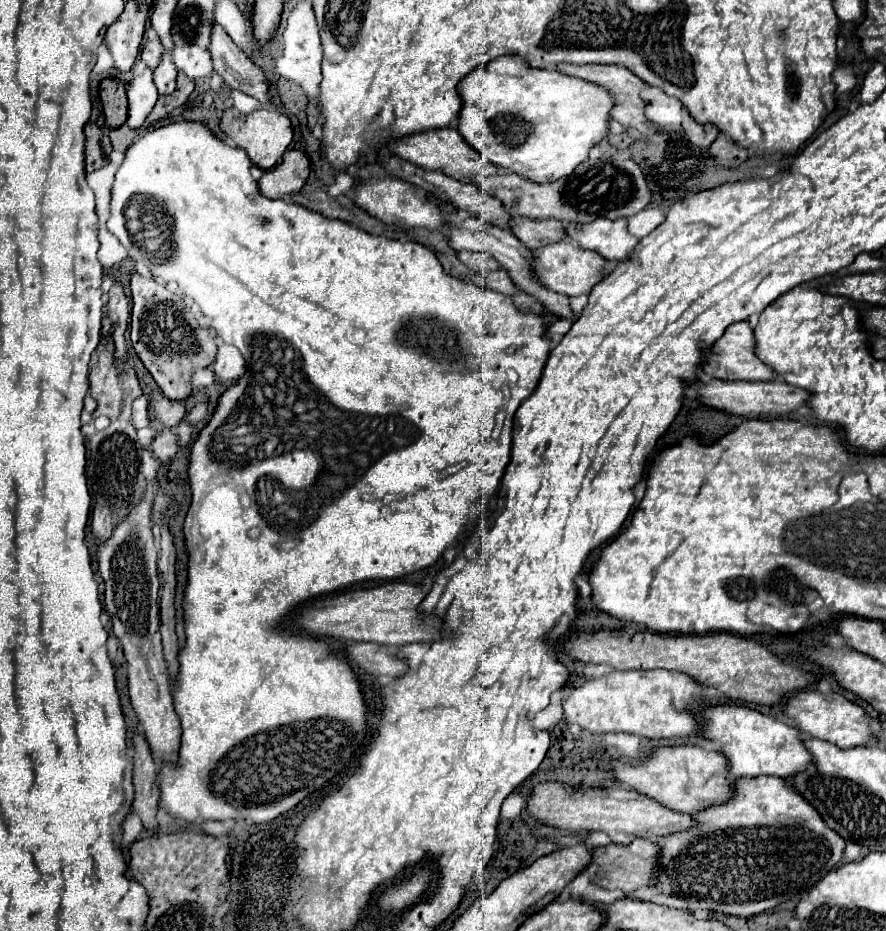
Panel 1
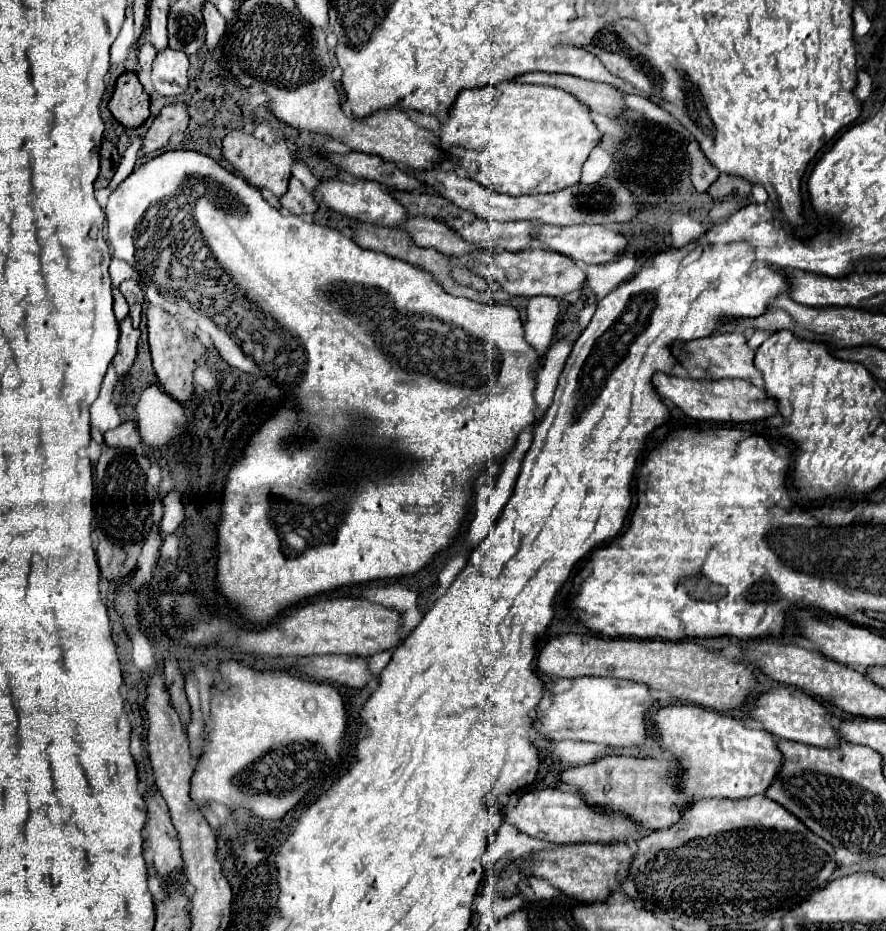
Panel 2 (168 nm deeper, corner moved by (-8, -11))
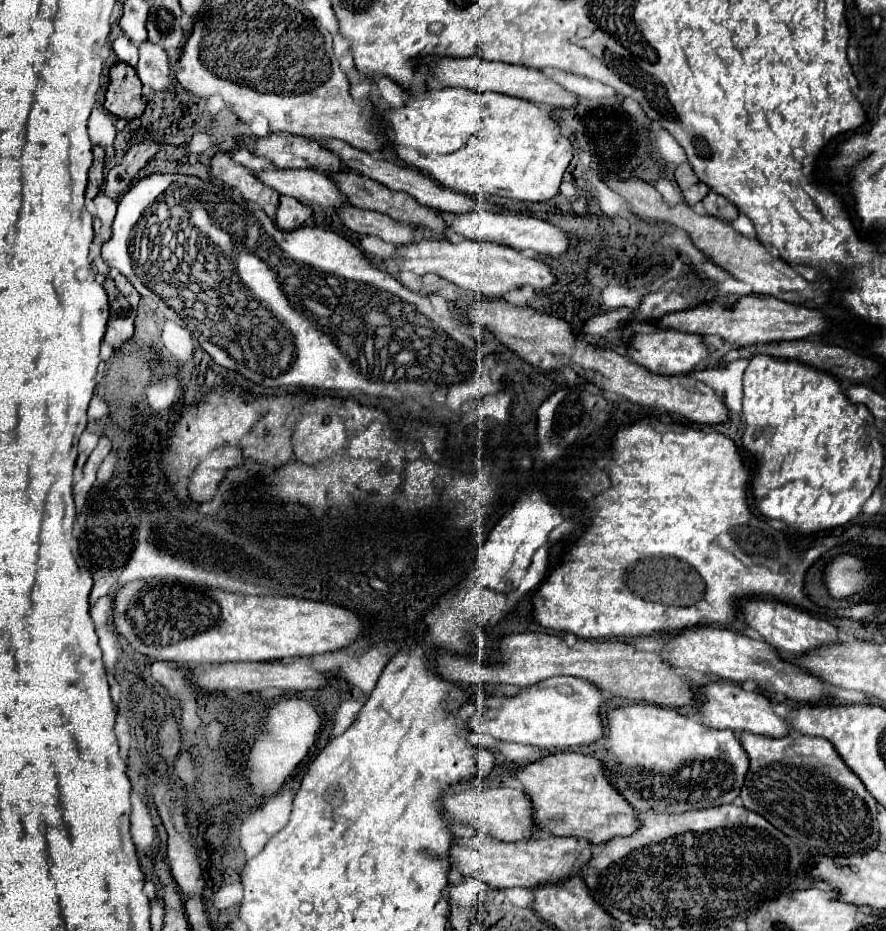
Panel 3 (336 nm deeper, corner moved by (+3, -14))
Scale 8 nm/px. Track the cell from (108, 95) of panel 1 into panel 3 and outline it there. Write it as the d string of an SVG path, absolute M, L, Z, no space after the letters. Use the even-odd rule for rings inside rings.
M117 62L111 68L111 82L105 96L105 108L117 116L133 120L145 110L145 96L141 92L141 80L133 66L125 62Z

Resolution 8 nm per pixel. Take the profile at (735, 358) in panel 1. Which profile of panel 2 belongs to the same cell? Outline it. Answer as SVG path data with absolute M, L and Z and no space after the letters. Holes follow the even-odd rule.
M716 333L698 341L676 343L672 351L692 379L762 379L754 367L754 351L742 333Z

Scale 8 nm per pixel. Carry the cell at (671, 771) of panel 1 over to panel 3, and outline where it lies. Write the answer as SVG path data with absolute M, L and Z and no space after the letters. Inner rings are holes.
M575 752L547 754L519 768L515 778L533 802L533 824L537 826L537 832L575 836L585 838L591 844L601 844L613 836L629 836L637 828L637 812L621 794L617 794L617 790L609 788L601 762L593 756Z

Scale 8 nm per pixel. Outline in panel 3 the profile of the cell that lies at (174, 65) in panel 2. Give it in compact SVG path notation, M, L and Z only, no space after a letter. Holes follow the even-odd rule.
M153 42L139 44L139 62L135 66L143 84L151 86L153 90L167 90L169 80L169 58L165 50Z

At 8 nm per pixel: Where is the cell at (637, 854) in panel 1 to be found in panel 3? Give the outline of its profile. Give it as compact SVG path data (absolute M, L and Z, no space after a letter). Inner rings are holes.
M473 836L473 838L453 838L449 848L451 868L459 868L463 876L477 878L489 888L533 888L541 882L559 882L573 874L573 868L583 866L591 858L591 844L583 838L523 838L521 842L501 842L497 838Z

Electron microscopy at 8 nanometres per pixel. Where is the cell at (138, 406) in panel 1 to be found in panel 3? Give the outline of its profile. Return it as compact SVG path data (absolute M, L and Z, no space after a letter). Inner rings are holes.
M103 436L103 438L99 438L99 444L97 444L97 448L91 452L89 460L95 460L95 462L97 462L97 468L99 468L99 464L103 462L103 458L105 458L109 452L111 452L111 440Z

